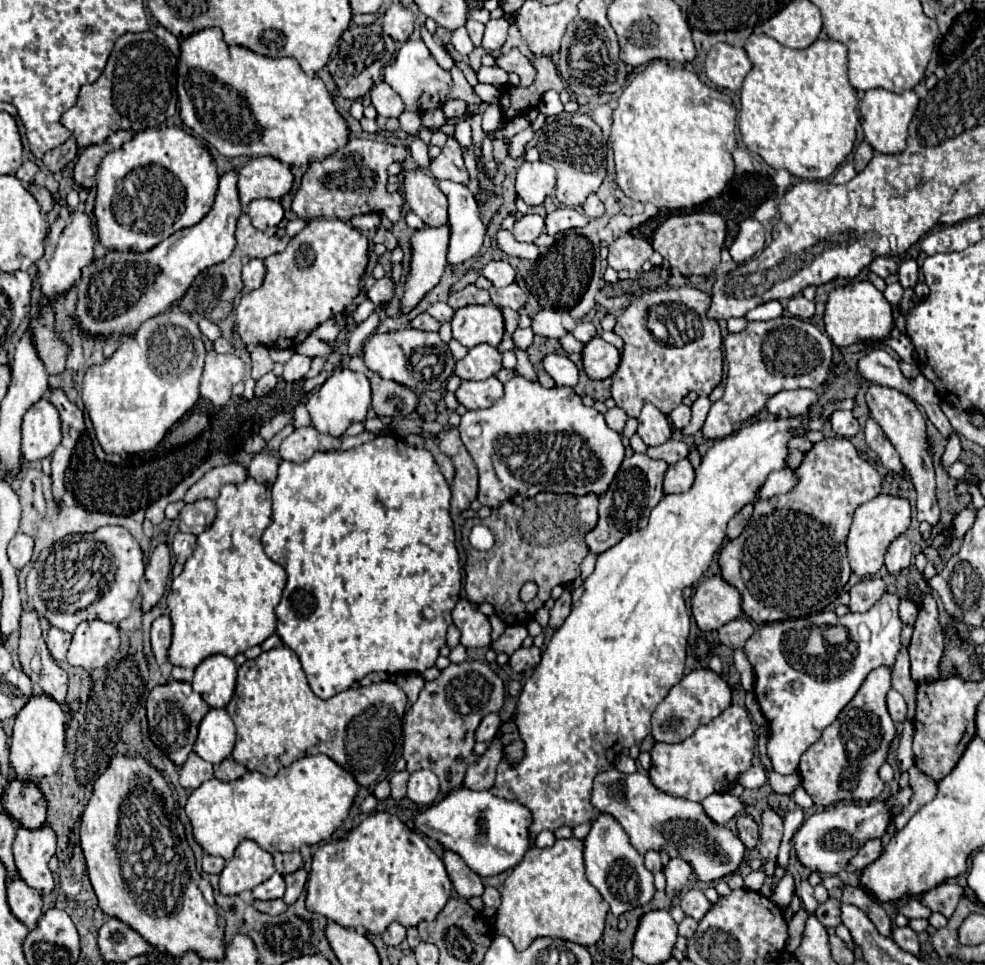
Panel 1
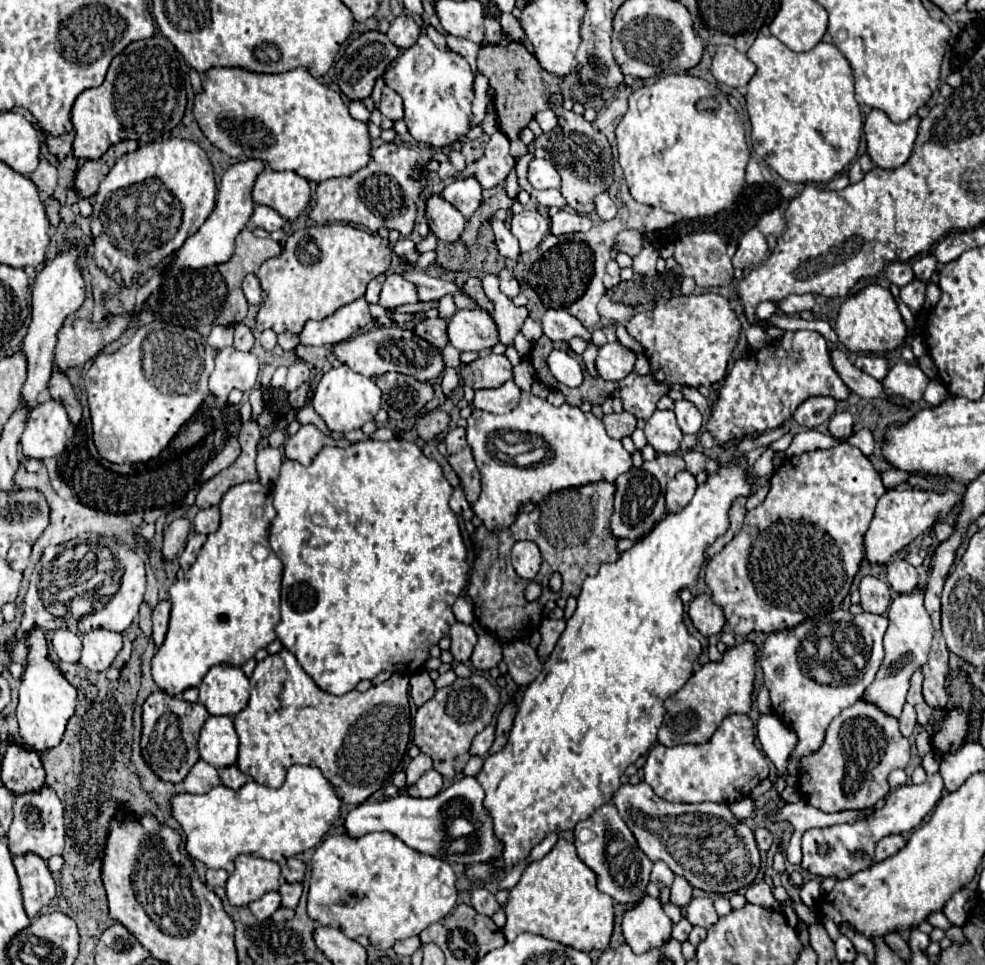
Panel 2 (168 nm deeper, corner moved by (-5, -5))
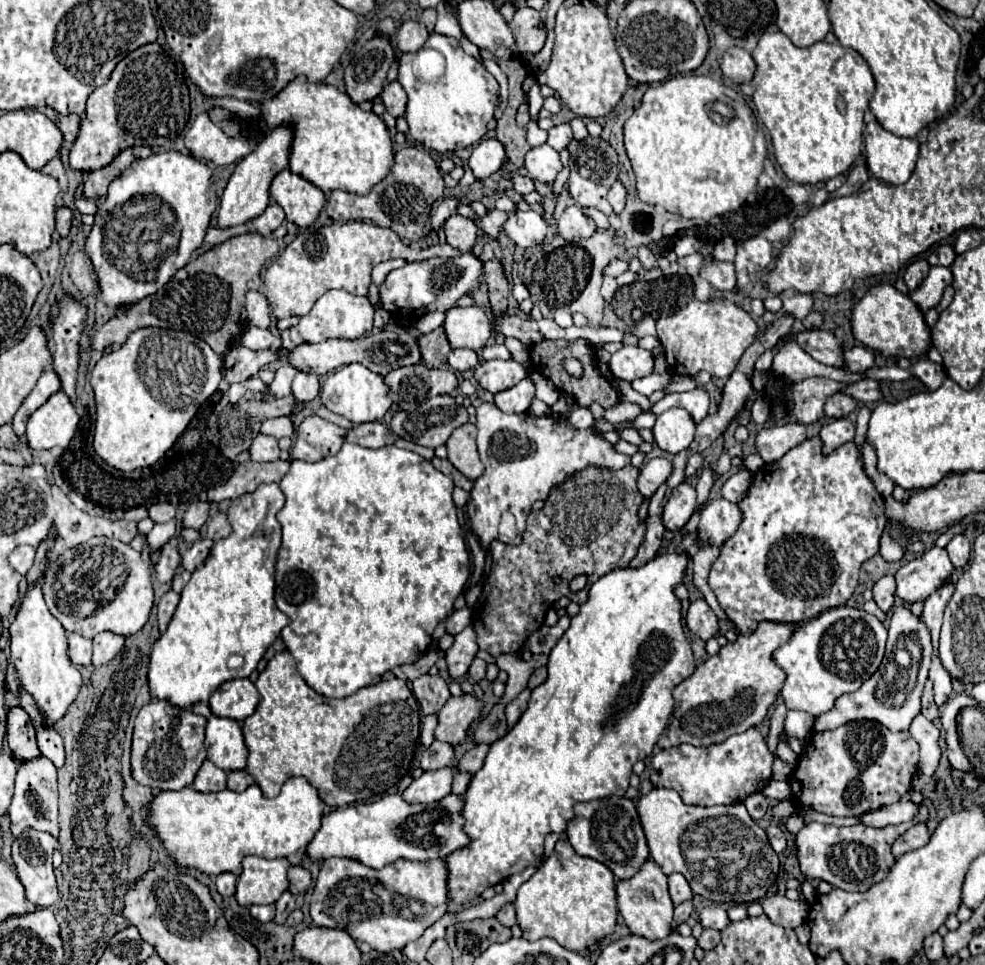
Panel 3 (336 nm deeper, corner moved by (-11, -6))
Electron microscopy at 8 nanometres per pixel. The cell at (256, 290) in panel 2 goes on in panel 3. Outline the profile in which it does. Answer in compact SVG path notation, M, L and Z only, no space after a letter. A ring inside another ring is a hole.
M249 291L247 293L247 313L249 313L249 323L255 327L271 329L271 313L269 313L269 303L265 295L259 291Z

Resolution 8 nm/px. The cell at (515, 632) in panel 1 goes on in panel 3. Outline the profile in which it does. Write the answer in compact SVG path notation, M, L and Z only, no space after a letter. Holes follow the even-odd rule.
M475 657L471 667L469 667L469 681L471 683L479 683L481 679L485 679L485 671L487 671L487 663L483 659Z

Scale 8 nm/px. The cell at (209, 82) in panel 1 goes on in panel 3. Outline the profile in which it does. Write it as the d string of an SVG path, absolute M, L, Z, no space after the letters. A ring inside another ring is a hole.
M297 77L277 97L259 105L265 119L249 123L249 131L267 133L275 125L291 123L295 127L295 139L289 169L315 183L325 195L335 189L367 195L391 171L393 141L385 123L375 113L363 111L337 87L309 83L305 77Z

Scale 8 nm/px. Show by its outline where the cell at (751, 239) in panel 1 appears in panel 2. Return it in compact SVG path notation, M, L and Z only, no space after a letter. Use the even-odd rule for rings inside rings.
M751 228L741 240L739 240L739 246L737 246L737 252L733 256L733 266L737 270L745 270L745 268L751 268L751 266L757 266L763 256L767 254L767 240L765 236L757 230L757 228Z

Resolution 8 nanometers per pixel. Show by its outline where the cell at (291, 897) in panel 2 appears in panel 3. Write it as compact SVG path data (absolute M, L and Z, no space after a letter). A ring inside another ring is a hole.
M285 891L279 899L277 899L277 903L275 903L275 907L277 907L277 915L275 915L275 923L285 923L285 919L289 917L289 913L295 909L295 895L293 893L289 893L289 891Z

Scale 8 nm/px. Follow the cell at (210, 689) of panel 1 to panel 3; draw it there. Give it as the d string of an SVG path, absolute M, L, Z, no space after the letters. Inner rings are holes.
M249 679L225 681L209 699L211 711L217 717L229 717L235 721L247 719L259 703L259 693Z

